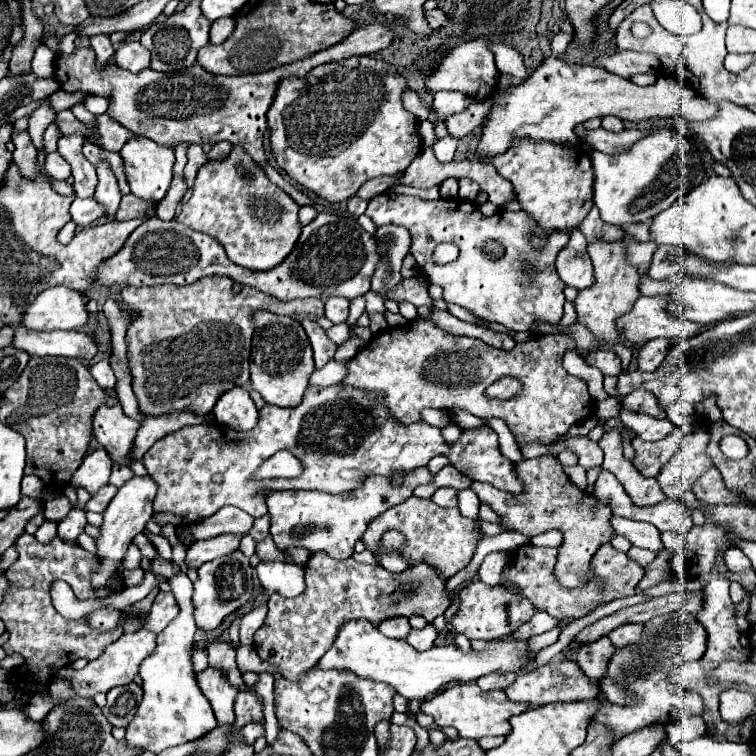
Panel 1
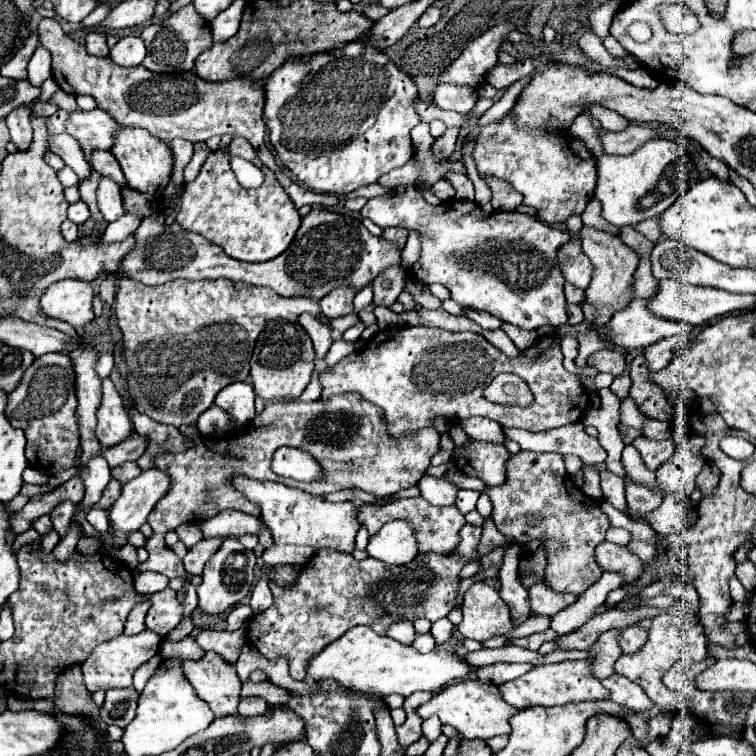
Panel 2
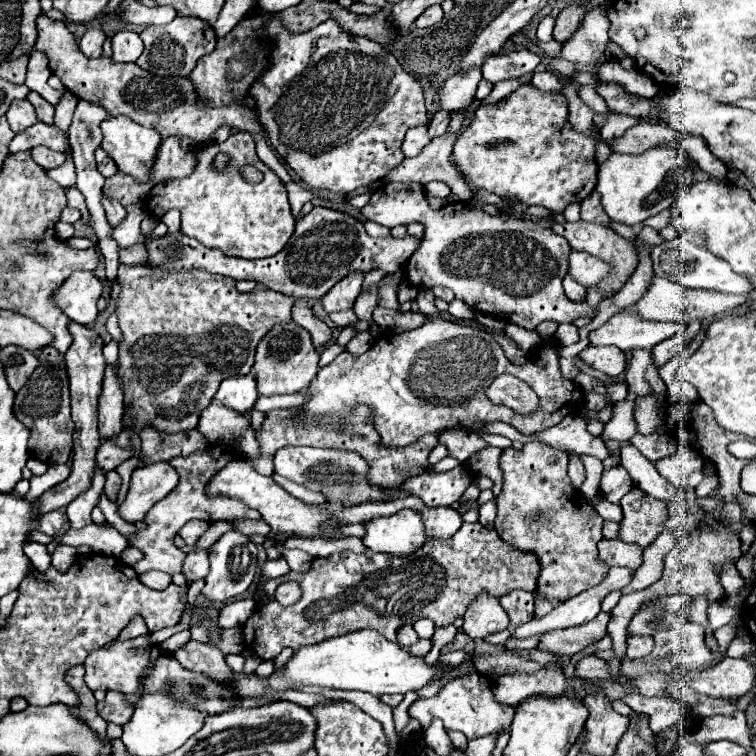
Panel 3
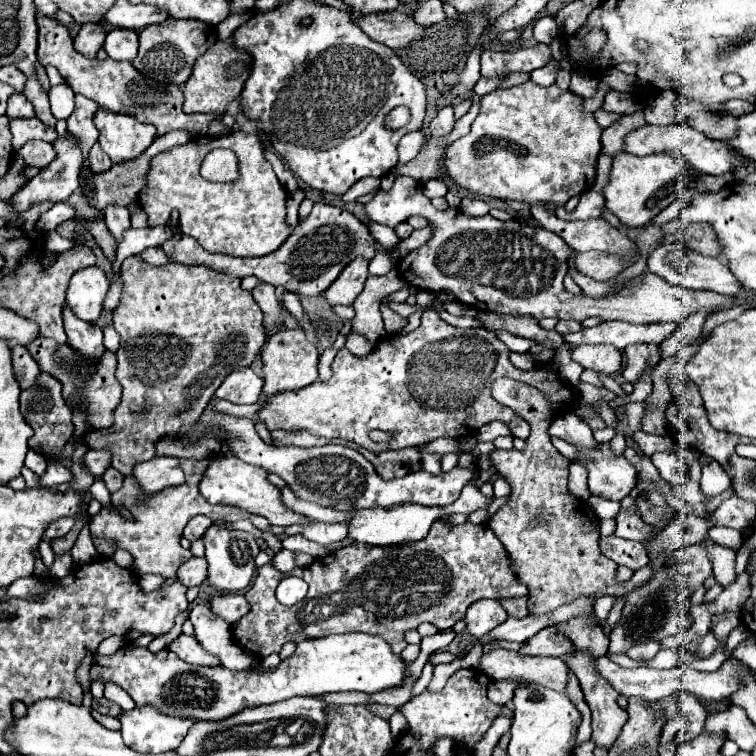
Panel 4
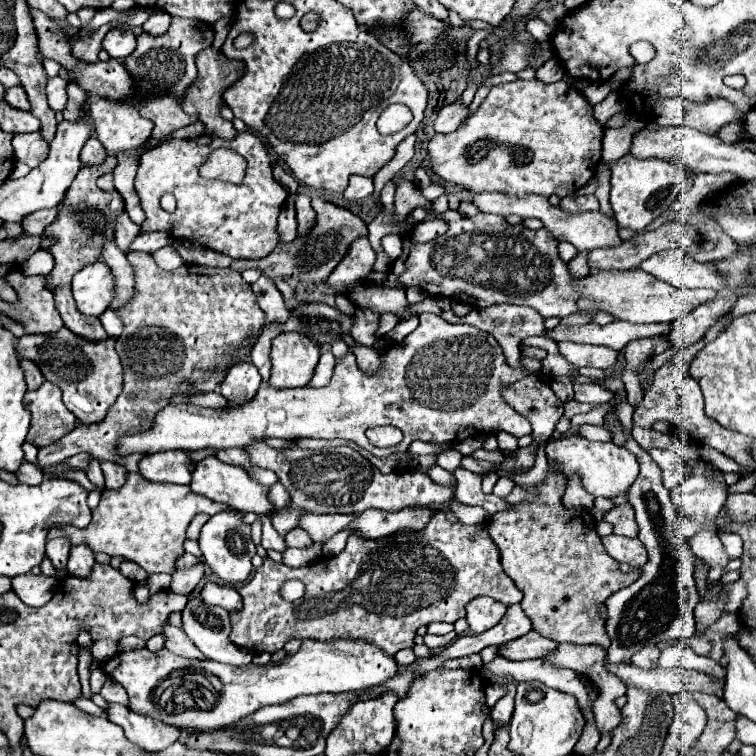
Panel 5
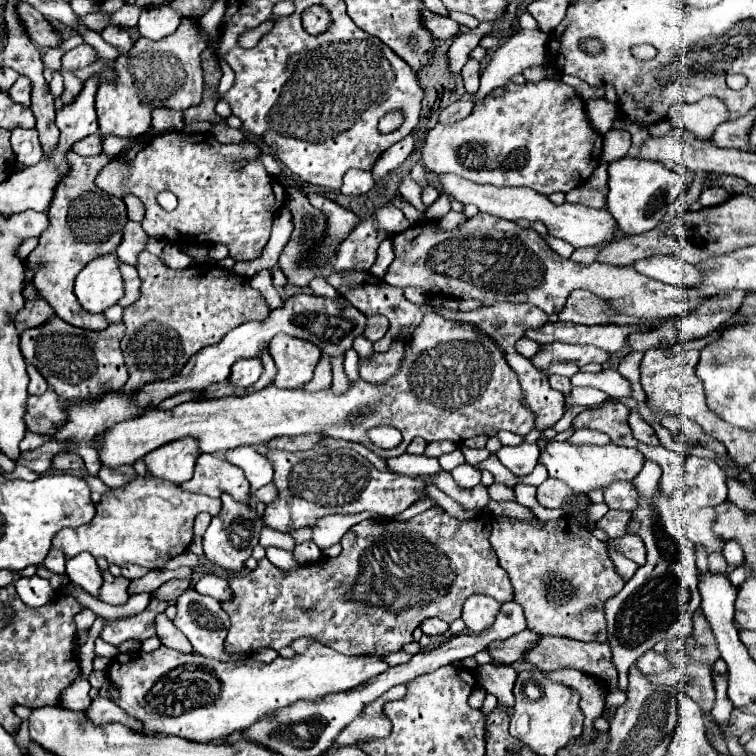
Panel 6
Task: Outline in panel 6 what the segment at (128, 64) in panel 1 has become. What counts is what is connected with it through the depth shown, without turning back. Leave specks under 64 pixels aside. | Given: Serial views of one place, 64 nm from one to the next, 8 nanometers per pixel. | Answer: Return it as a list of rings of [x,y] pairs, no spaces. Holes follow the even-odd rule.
[[[108,26],[102,30],[102,38],[104,42],[108,42],[110,46],[118,48],[120,54],[126,54],[132,46],[134,46],[134,40],[130,38],[128,30],[126,28],[120,28],[120,26]]]

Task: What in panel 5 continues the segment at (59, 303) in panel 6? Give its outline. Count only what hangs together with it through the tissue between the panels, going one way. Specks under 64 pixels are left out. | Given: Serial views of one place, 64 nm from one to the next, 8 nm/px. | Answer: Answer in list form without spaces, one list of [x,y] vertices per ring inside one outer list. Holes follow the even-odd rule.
[[[108,156],[104,164],[100,166],[82,166],[82,170],[78,172],[72,188],[66,192],[66,198],[64,202],[60,204],[60,216],[58,220],[52,224],[52,228],[48,226],[44,234],[50,234],[54,236],[58,242],[50,248],[50,252],[54,254],[54,260],[56,260],[56,266],[54,270],[48,274],[48,280],[52,286],[56,286],[56,308],[64,320],[64,326],[74,332],[76,336],[80,338],[86,338],[86,340],[102,340],[106,338],[106,332],[100,324],[100,318],[94,318],[94,316],[82,316],[78,310],[76,310],[76,304],[72,300],[72,294],[70,294],[70,282],[72,282],[72,276],[84,268],[86,264],[90,262],[96,262],[96,258],[100,256],[100,250],[102,250],[102,244],[114,236],[112,228],[114,228],[114,218],[124,210],[124,198],[114,190],[114,192],[102,192],[98,186],[96,186],[96,180],[98,176],[114,170],[118,166],[118,158],[116,156]]]

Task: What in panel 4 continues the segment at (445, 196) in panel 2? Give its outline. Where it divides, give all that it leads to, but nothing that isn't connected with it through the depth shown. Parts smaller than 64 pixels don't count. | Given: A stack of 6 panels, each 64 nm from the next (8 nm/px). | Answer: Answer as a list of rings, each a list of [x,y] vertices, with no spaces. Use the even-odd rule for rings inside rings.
[[[430,180],[424,184],[424,194],[428,198],[436,198],[436,196],[446,196],[448,186],[442,180]]]

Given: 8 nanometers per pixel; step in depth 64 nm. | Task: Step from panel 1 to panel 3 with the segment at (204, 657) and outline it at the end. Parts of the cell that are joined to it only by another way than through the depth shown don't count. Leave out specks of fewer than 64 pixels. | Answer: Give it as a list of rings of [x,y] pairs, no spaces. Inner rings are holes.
[[[189,630],[178,632],[161,643],[160,647],[164,653],[172,654],[178,649],[183,648],[184,645],[191,639]]]

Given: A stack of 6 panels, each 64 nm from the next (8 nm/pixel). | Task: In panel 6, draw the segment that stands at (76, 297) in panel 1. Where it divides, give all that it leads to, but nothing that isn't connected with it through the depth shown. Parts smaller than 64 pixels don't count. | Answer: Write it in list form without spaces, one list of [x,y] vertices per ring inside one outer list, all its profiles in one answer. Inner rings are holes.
[[[106,254],[92,260],[74,282],[74,294],[86,312],[100,314],[116,304],[124,294],[124,280],[120,276],[116,256]]]

